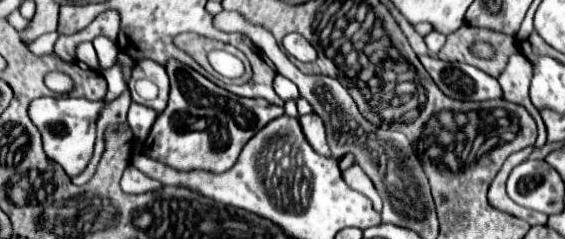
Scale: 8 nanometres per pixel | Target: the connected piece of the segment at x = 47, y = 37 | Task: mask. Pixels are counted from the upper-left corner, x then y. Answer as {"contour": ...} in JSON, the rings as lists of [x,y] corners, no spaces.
{"contour":[[[54,32],[54,34],[44,34],[44,36],[40,36],[34,44],[28,44],[28,48],[30,48],[34,54],[42,56],[42,54],[46,54],[46,52],[52,52],[52,50],[54,50],[54,44],[56,44],[58,36],[60,36],[58,32]]]}

